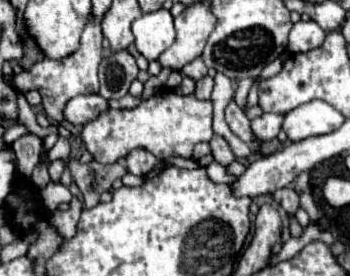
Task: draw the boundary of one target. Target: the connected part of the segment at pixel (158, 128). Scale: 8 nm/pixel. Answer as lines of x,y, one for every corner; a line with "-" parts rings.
170,90
156,94
140,102
132,110
112,110
108,108
102,116
94,118
82,130
82,140
100,164
112,164
118,158
124,158
134,148
150,150
158,160
168,156
192,156
192,148
198,142
208,142
214,136
212,132
212,104
210,100
196,100
194,96
178,96

